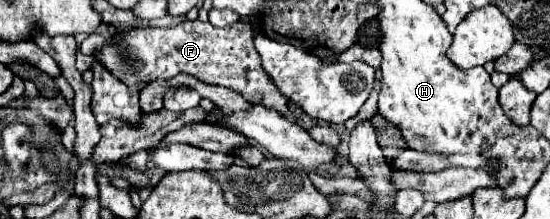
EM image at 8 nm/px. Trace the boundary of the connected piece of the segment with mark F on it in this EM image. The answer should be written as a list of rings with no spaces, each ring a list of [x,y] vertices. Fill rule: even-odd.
[[[186,20],[176,28],[132,28],[124,32],[120,42],[112,42],[96,52],[96,58],[112,70],[122,82],[128,86],[140,88],[144,82],[152,80],[168,80],[180,72],[192,74],[206,84],[218,84],[226,88],[234,88],[246,100],[262,100],[262,104],[270,104],[278,108],[286,118],[294,120],[288,110],[288,100],[274,88],[270,78],[262,68],[262,58],[254,48],[254,28],[250,22],[236,22],[226,28],[216,28],[210,22]]]

